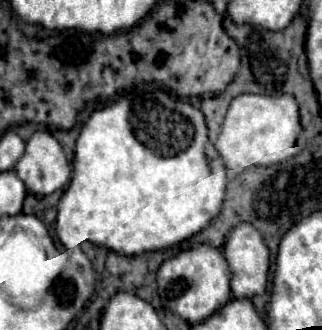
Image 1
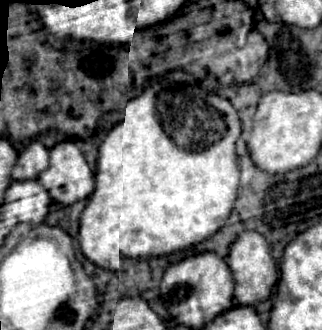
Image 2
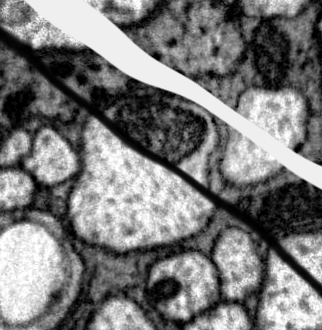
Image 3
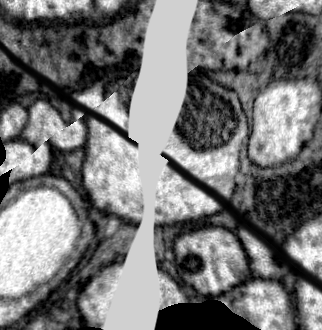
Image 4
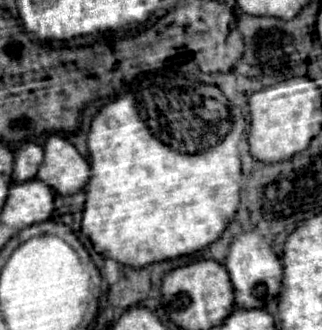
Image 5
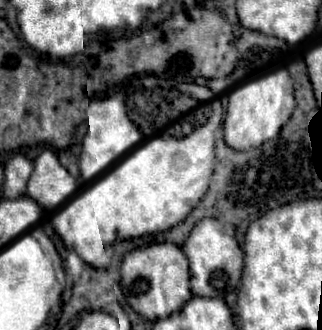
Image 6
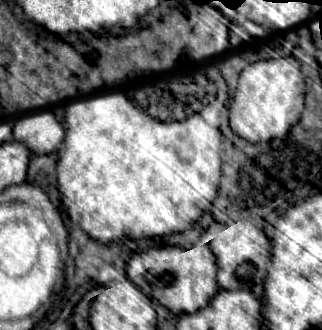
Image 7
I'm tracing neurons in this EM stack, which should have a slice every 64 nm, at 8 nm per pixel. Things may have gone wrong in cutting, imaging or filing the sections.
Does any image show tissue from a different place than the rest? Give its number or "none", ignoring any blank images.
none

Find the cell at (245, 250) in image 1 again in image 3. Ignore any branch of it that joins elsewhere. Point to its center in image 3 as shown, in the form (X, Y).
(241, 270)

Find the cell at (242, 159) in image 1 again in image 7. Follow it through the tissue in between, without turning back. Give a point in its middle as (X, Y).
(270, 97)

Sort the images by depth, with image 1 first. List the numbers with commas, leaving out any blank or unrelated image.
1, 2, 3, 4, 5, 6, 7

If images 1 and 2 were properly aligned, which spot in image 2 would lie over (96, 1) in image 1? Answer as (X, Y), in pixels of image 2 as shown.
(124, 15)

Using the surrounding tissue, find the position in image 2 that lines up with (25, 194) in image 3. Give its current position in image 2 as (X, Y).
(42, 207)

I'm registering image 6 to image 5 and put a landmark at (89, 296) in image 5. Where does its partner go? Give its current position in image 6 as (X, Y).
(54, 297)

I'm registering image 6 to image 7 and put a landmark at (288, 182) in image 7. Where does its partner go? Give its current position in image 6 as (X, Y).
(278, 179)

